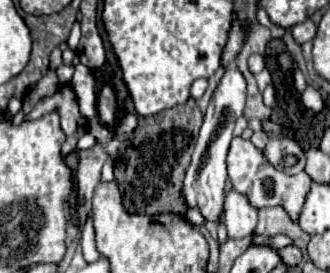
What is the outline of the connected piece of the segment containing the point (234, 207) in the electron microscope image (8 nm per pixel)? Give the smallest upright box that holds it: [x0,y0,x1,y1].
[224,190,258,240]

